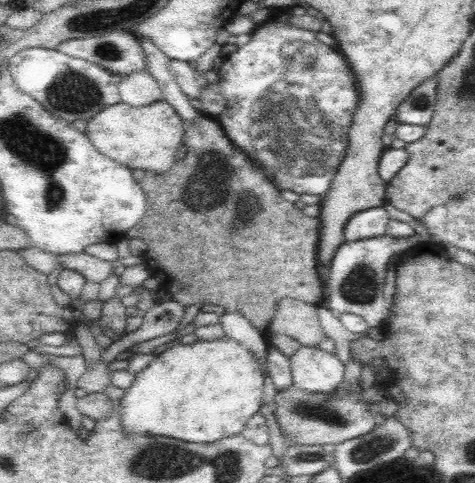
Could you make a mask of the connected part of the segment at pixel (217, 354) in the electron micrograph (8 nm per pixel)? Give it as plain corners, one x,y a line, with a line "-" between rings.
221,337
193,344
177,344
156,356
151,363
134,375
132,386
120,399
120,423
124,431
160,435
191,443
208,444
241,433
244,425
262,406
264,374
258,357
242,343

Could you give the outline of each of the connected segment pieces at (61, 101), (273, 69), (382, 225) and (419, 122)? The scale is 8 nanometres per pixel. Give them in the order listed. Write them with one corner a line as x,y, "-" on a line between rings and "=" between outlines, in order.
24,49
10,58
9,72
22,93
34,97
54,117
70,123
77,119
92,119
104,108
121,101
119,87
112,82
112,73
86,60
68,57
56,49
=
274,19
271,22
258,24
257,28
250,34
251,39
248,44
240,46
236,52
222,57
220,64
216,67
219,75
218,87
222,91
222,95
226,97
226,110
218,115
215,119
220,127
226,133
226,136
264,172
267,178
274,182
281,190
288,190
299,195
308,194
324,197
330,189
332,179
338,170
342,160
345,157
345,150
348,148
349,131
358,109
359,91
354,72
348,65
346,58
341,54
338,48
331,48
323,44
316,38
316,31
306,30
291,25
286,19
=
384,206
357,212
344,226
344,238
348,242
354,242
384,236
390,219
390,215
388,215
388,211
384,209
=
436,77
424,80
418,88
406,97
394,114
394,120
400,123
426,127
433,118
436,107
438,80

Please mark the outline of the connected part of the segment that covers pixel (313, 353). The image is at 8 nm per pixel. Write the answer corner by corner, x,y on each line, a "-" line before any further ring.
301,346
289,356
293,386
308,392
328,393
342,382
345,366
336,353
316,346

